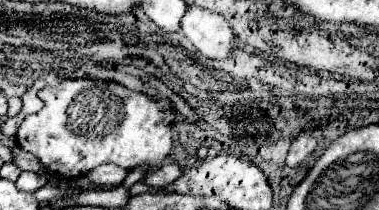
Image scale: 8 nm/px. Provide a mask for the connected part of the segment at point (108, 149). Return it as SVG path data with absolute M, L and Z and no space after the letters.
M64 80L52 88L42 88L38 98L44 102L44 106L40 112L28 114L22 120L16 132L16 142L22 150L32 152L52 174L78 178L108 162L124 170L138 166L158 168L172 150L172 132L170 126L164 124L162 110L156 106L156 102L144 94L128 90L122 84L100 80Z

